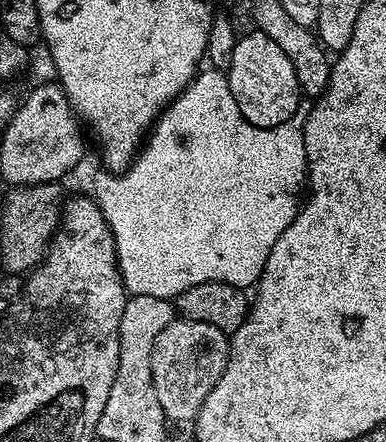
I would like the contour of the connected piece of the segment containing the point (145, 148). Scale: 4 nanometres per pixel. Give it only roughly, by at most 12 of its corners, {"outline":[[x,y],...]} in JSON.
{"outline":[[223,70],[93,181],[124,290],[259,283],[306,191],[304,119]]}

